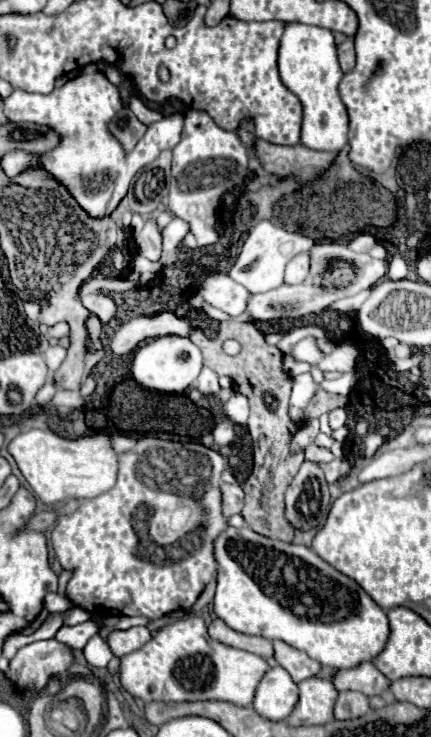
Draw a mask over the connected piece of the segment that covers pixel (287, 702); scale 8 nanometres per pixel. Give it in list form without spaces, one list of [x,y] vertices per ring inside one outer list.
[[[280,666],[270,668],[254,696],[254,710],[266,720],[286,720],[298,702],[298,686]]]

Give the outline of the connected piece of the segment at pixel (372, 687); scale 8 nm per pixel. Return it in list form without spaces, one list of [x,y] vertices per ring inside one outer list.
[[[362,662],[356,668],[340,670],[332,682],[338,690],[358,690],[366,696],[380,696],[386,694],[390,688],[390,680],[370,662]]]

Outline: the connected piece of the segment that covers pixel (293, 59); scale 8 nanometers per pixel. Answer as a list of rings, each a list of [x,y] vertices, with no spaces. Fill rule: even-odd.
[[[288,24],[280,40],[278,68],[284,86],[302,102],[301,143],[312,150],[340,152],[348,144],[348,114],[338,94],[338,84],[344,74],[336,56],[334,34],[320,26]]]

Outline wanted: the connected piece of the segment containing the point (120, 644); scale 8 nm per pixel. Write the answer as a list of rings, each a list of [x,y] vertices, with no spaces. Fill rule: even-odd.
[[[136,626],[130,630],[114,630],[108,636],[108,646],[114,656],[122,658],[124,654],[130,654],[130,652],[138,650],[140,646],[144,646],[150,638],[152,638],[152,634],[144,626]]]

